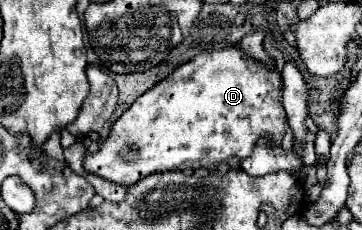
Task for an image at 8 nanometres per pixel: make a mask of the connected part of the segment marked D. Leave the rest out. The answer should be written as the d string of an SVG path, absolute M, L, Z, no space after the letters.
M240 44L230 48L200 52L180 68L176 68L168 78L158 82L154 88L144 92L112 126L110 136L102 144L100 152L86 156L84 168L98 174L110 182L130 186L140 178L150 174L162 174L170 170L184 168L208 168L216 164L252 154L260 140L270 142L270 146L280 146L286 132L286 116L282 108L282 80L278 68L268 68L256 58L248 56Z

